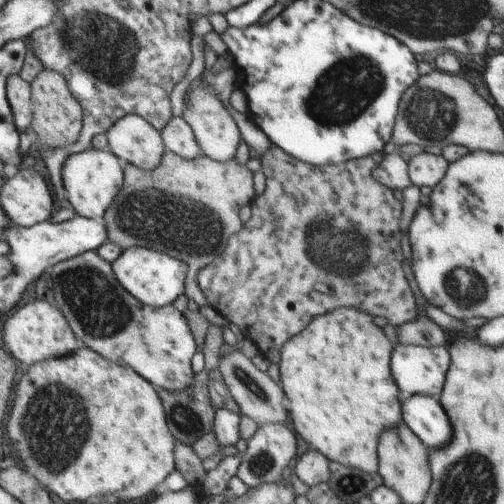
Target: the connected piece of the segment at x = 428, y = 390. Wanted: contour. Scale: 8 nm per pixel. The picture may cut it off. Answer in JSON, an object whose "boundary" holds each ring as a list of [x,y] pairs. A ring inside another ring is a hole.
{"boundary":[[[396,344],[391,352],[391,371],[399,386],[400,398],[403,400],[412,395],[428,395],[439,400],[450,363],[449,350],[444,346]]]}

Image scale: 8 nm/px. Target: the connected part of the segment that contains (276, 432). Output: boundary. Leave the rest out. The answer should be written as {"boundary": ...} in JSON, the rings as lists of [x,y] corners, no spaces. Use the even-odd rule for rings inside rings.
{"boundary":[[[280,422],[265,423],[258,426],[255,434],[247,440],[247,447],[236,475],[249,488],[280,481],[282,480],[282,474],[288,472],[288,464],[294,456],[296,457],[294,432]]]}

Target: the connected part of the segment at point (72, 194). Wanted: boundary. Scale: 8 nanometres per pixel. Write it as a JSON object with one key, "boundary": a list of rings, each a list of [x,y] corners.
{"boundary":[[[92,146],[68,155],[61,168],[61,177],[69,206],[81,217],[102,218],[121,191],[124,165],[111,150],[94,149]]]}

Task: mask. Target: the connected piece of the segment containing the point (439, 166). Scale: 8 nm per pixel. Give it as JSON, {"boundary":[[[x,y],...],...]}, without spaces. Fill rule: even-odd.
{"boundary":[[[422,152],[407,160],[408,172],[411,184],[424,188],[429,186],[432,188],[438,184],[448,168],[448,161],[442,156],[436,154]]]}

